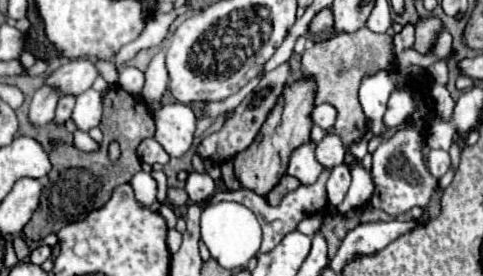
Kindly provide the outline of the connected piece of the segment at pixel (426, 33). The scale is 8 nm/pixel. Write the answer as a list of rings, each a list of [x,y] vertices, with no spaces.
[[[430,17],[430,19],[422,19],[422,23],[418,23],[416,27],[416,43],[414,43],[414,49],[420,51],[422,55],[428,53],[432,41],[436,39],[436,33],[442,29],[440,21],[436,17]]]

